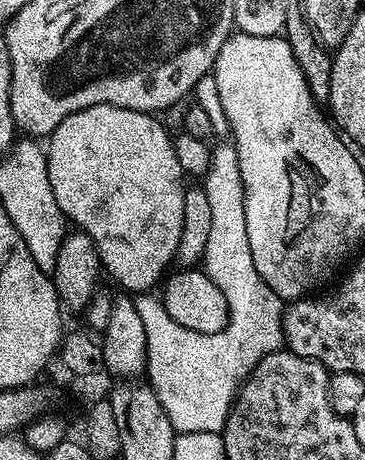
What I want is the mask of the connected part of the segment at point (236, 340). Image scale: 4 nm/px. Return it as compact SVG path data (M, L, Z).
M229 142L222 143L219 147L215 146L210 152L210 167L204 176L204 186L208 193L208 202L212 209L212 229L208 233L208 245L204 256L204 270L209 279L214 282L216 289L220 289L220 293L224 293L224 301L228 303L228 313L230 314L230 322L226 325L224 337L186 337L182 343L182 355L158 355L157 338L150 337L148 341L148 349L146 350L146 369L145 374L150 375L148 378L148 386L154 390L156 397L160 401L160 405L164 405L164 413L168 413L168 421L172 421L175 432L181 433L208 433L209 431L221 432L226 419L230 416L230 407L234 403L234 396L237 395L242 382L250 375L250 370L261 361L265 355L270 355L273 351L281 351L284 347L282 338L282 313L284 310L283 300L276 297L276 293L272 293L272 289L268 289L268 285L264 285L264 277L260 277L260 273L256 273L256 264L252 262L252 249L248 249L248 229L244 221L244 189L242 188L242 178L240 177L240 165L238 164L238 151Z

